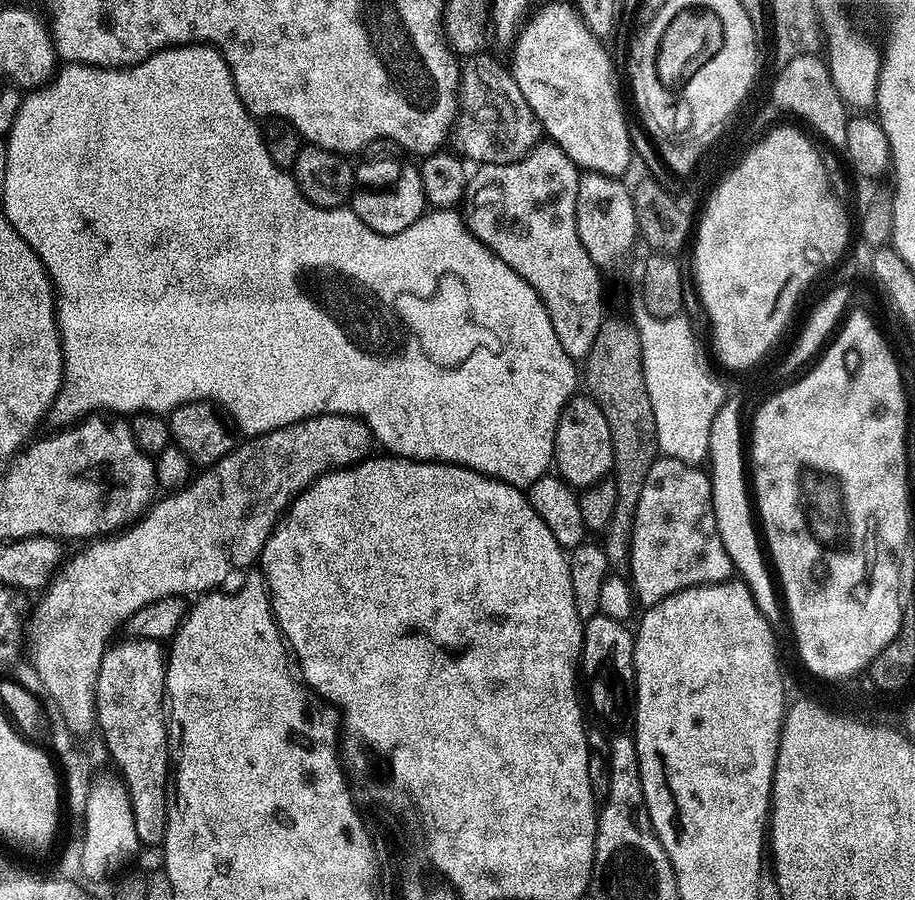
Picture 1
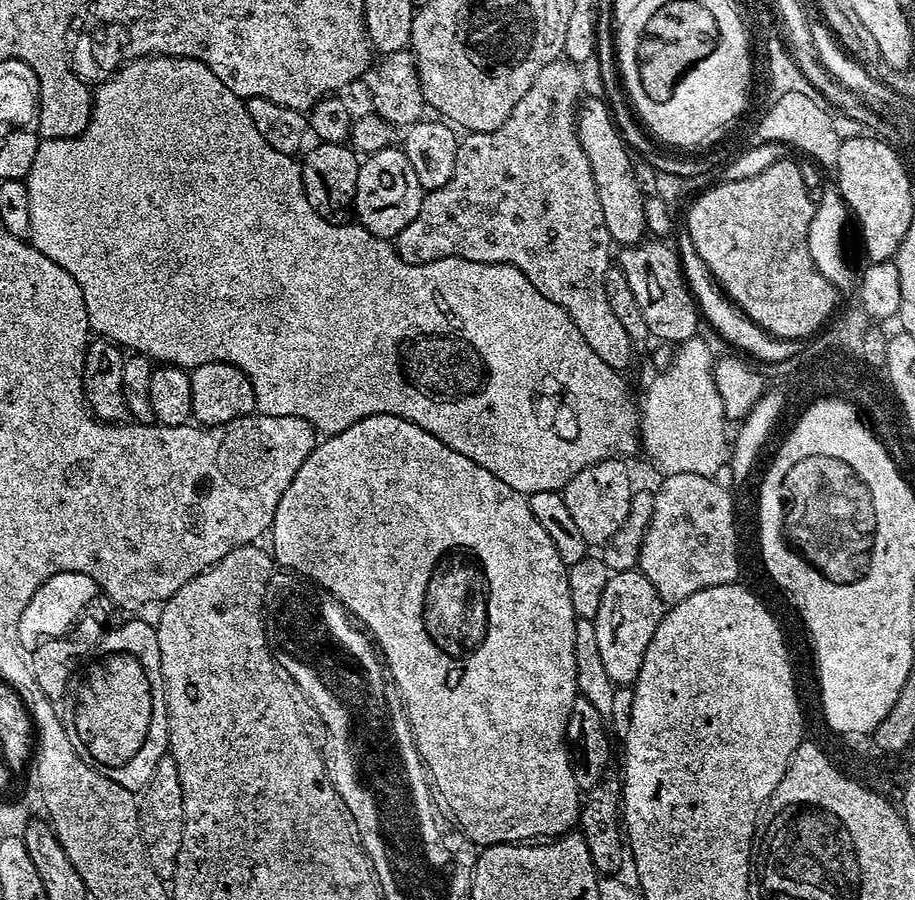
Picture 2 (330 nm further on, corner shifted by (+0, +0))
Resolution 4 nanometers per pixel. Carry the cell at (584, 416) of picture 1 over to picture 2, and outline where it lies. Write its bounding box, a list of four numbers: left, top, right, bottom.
[562,458,634,546]

